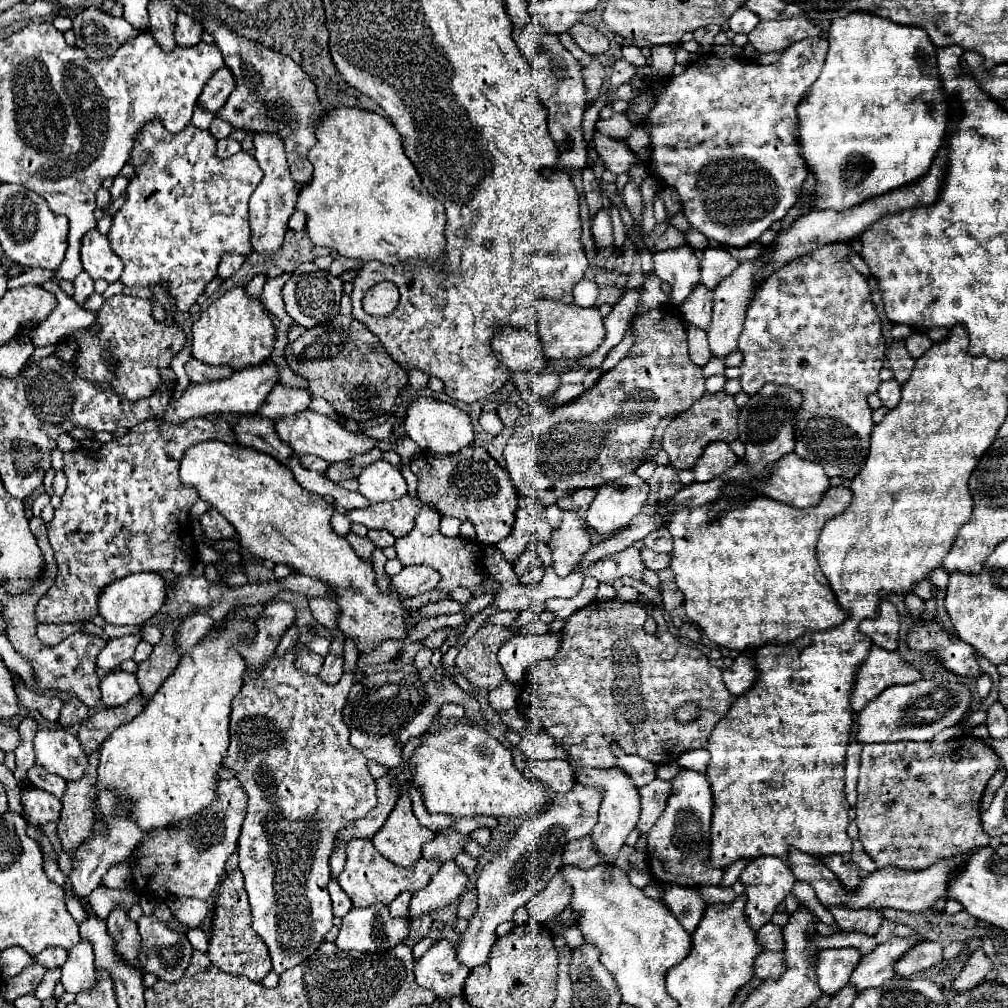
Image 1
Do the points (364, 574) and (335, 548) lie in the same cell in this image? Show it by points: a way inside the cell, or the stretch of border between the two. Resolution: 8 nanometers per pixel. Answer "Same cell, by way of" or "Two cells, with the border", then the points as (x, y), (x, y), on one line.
Same cell, by way of (343, 570)

